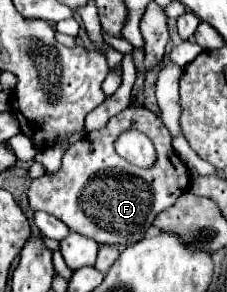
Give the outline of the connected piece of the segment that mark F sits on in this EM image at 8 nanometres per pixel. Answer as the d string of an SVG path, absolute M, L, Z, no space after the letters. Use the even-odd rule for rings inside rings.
M131 106L113 116L105 128L89 132L83 140L69 146L61 168L53 176L33 180L29 188L29 206L59 218L69 230L93 238L97 244L129 246L145 236L157 214L173 206L187 186L187 166L175 154L169 130L163 126L161 118L155 118L155 114L143 106ZM129 126L141 126L155 144L157 160L151 168L133 166L115 154L113 140Z

